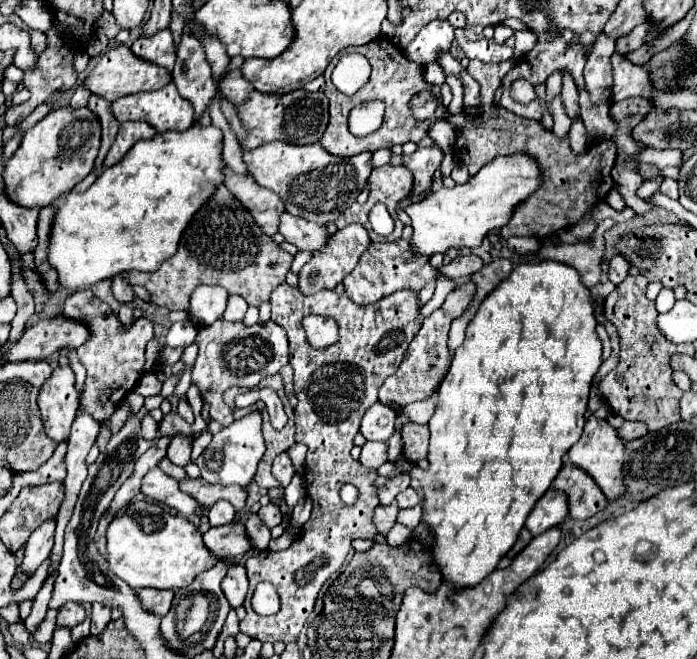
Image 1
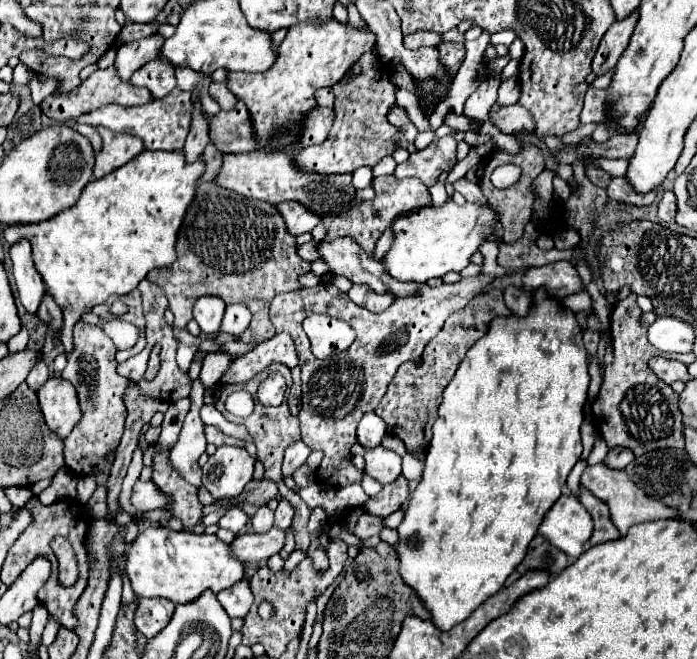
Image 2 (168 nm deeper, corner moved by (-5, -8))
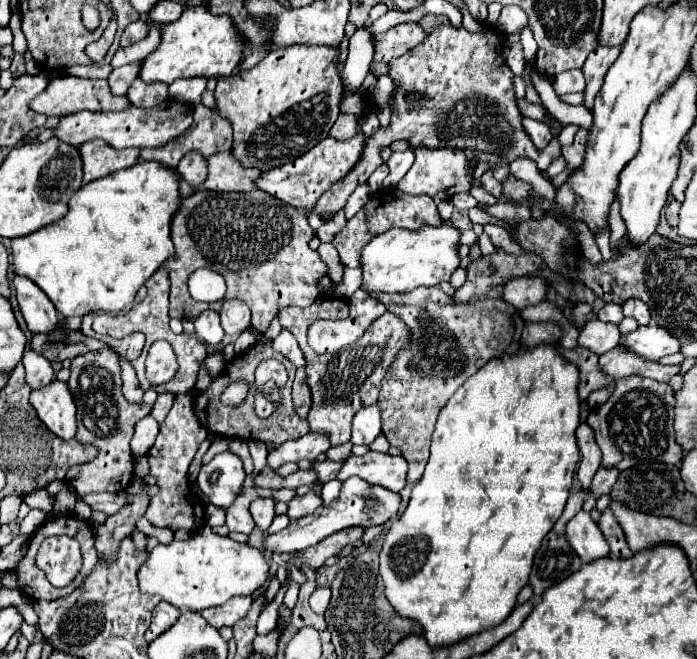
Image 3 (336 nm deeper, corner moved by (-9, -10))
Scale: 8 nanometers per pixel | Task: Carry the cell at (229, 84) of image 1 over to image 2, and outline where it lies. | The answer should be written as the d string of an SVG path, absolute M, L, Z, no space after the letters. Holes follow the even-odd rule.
M211 83L211 85L209 85L209 95L219 103L219 107L221 107L223 111L231 111L233 105L237 105L237 101L239 101L239 99L227 89L225 83Z

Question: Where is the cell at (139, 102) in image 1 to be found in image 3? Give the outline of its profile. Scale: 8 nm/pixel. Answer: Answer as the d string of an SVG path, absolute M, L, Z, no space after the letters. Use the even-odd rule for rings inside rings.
M165 101L157 107L141 109L141 107L127 107L123 111L103 111L103 113L91 113L91 111L77 111L73 115L59 117L57 127L53 129L53 137L61 139L63 143L71 143L73 147L79 147L93 139L103 139L113 149L125 149L125 147L163 147L171 139L183 135L187 127L193 123L193 111L191 107L177 103L177 101Z

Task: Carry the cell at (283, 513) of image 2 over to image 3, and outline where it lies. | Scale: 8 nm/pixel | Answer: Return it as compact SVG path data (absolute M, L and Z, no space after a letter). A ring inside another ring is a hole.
M309 491L307 495L295 497L295 499L289 503L289 513L287 513L287 515L289 515L291 521L293 521L293 519L301 519L301 517L313 513L317 507L321 507L321 503L323 503L323 499L321 499L317 493Z

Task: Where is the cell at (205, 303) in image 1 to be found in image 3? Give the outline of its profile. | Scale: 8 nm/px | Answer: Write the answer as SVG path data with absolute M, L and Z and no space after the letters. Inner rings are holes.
M203 311L195 319L195 333L197 333L199 341L203 341L207 345L219 345L223 341L223 327L219 321L219 313Z

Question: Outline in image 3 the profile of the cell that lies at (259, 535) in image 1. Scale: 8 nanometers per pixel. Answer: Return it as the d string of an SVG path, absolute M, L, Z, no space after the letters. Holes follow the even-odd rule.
M255 499L251 503L251 515L255 519L255 525L261 529L261 531L267 531L267 527L271 525L273 517L275 517L275 511L273 511L273 501L271 499Z

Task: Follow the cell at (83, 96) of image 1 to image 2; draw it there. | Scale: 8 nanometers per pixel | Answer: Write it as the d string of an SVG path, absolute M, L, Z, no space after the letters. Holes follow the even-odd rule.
M98 126L97 131L103 141L103 151L95 157L95 179L101 179L127 161L131 161L135 155L143 151L143 141L139 137L131 137L125 133L111 133L109 129Z

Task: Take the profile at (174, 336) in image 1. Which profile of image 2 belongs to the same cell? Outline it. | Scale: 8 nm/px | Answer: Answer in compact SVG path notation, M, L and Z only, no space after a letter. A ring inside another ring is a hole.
M227 305L225 309L225 317L221 323L221 333L229 333L229 335L241 335L251 321L251 313L245 305Z

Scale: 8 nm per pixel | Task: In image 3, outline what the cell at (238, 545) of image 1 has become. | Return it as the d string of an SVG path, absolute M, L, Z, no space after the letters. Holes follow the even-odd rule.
M351 477L347 481L343 481L341 485L341 493L339 497L331 503L331 505L321 505L315 513L299 519L299 521L291 521L283 531L269 535L265 541L265 551L271 553L295 553L295 551L303 551L307 547L313 547L315 543L323 541L325 537L343 531L347 527L371 527L371 525L383 525L387 523L391 517L397 515L399 511L399 503L401 497L399 493L391 493L389 489L383 489L379 485L371 485L359 477Z

